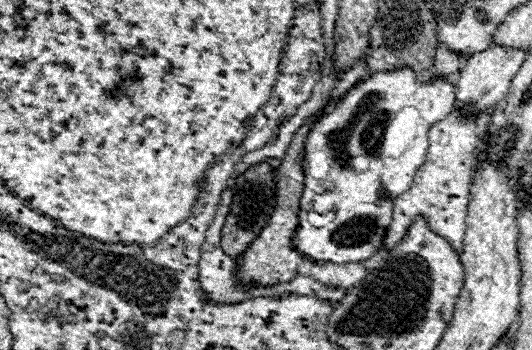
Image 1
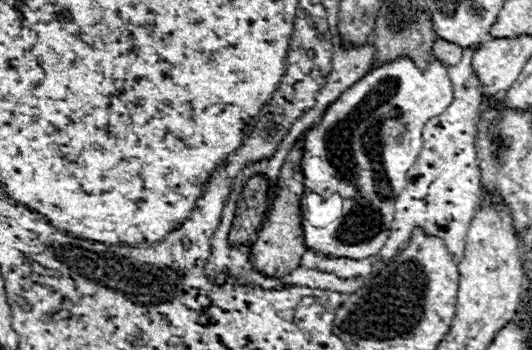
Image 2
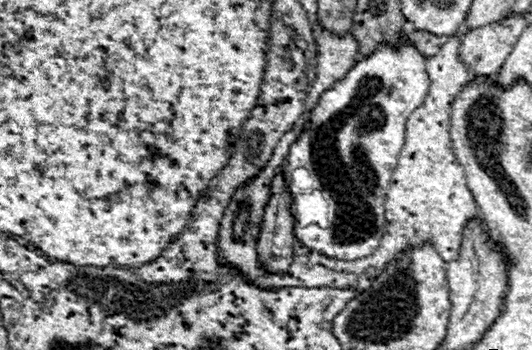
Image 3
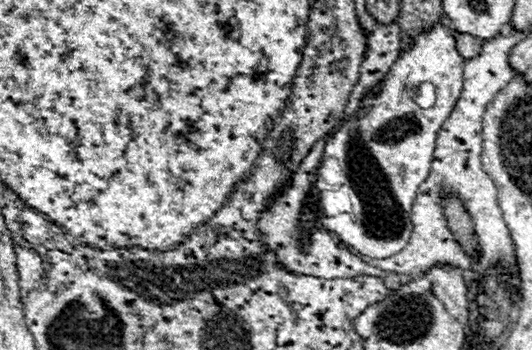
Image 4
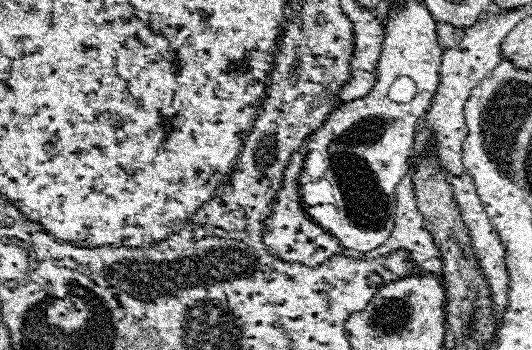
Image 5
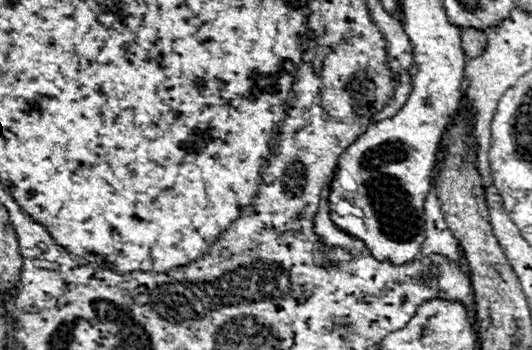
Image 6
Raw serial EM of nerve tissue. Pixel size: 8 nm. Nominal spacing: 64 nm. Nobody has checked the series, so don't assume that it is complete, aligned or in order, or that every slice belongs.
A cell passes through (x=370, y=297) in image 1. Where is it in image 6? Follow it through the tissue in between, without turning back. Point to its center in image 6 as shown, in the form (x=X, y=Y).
(x=440, y=343)

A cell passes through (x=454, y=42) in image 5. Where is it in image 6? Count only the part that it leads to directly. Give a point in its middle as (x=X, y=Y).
(x=474, y=42)

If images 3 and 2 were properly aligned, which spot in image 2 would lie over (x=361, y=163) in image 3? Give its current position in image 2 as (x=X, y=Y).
(x=375, y=160)

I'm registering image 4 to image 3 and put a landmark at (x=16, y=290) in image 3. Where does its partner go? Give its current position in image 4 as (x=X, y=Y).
(x=39, y=264)

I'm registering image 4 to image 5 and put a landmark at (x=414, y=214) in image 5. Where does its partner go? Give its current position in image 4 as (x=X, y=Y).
(x=431, y=219)

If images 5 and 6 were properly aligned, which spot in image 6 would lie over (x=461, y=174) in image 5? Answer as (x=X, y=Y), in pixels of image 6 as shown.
(x=490, y=188)

